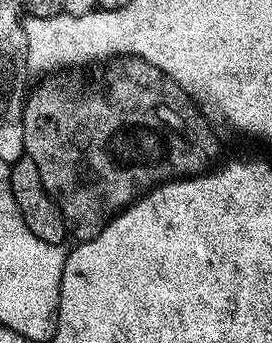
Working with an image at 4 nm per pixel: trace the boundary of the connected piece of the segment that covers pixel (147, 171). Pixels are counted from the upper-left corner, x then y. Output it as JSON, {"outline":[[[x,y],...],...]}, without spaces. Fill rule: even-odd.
{"outline":[[[134,58],[107,88],[87,96],[69,96],[46,84],[25,97],[23,106],[24,152],[40,170],[44,190],[56,202],[66,223],[67,233],[75,241],[90,240],[123,208],[151,188],[188,176],[203,175],[219,163],[222,148],[193,104],[191,93],[185,92],[170,76],[156,66]]]}

